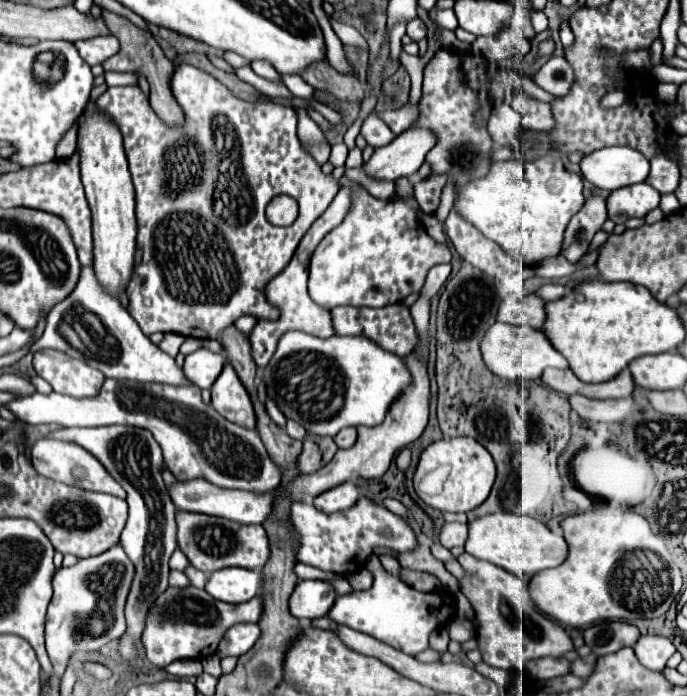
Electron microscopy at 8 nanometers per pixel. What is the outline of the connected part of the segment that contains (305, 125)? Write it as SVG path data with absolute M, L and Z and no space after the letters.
M297 109L299 115L299 127L297 127L297 135L301 139L301 143L313 147L313 145L321 145L327 143L327 137L323 135L323 131L317 127L317 123L313 119L309 119L309 115L301 109Z

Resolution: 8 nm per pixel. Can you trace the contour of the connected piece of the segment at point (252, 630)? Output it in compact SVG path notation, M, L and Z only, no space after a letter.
M237 623L225 633L223 641L219 643L217 655L219 657L227 657L227 655L241 657L243 653L247 653L253 647L259 635L261 635L261 629L257 623Z

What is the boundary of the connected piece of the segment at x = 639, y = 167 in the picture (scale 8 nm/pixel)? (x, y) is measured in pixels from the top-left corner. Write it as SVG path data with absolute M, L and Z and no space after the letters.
M603 147L581 161L583 177L607 191L643 183L649 175L649 159L631 147Z

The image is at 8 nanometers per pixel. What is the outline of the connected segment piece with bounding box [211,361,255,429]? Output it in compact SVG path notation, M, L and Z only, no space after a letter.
M225 363L221 377L211 387L211 403L213 407L229 421L237 421L237 425L255 429L255 411L249 399L249 393L241 385L235 369Z

